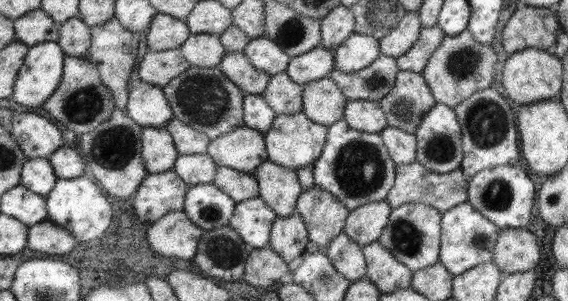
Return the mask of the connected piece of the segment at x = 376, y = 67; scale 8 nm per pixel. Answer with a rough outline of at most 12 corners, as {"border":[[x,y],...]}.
{"border":[[379,54],[356,73],[327,77],[346,100],[379,101],[398,72],[394,58]]}

